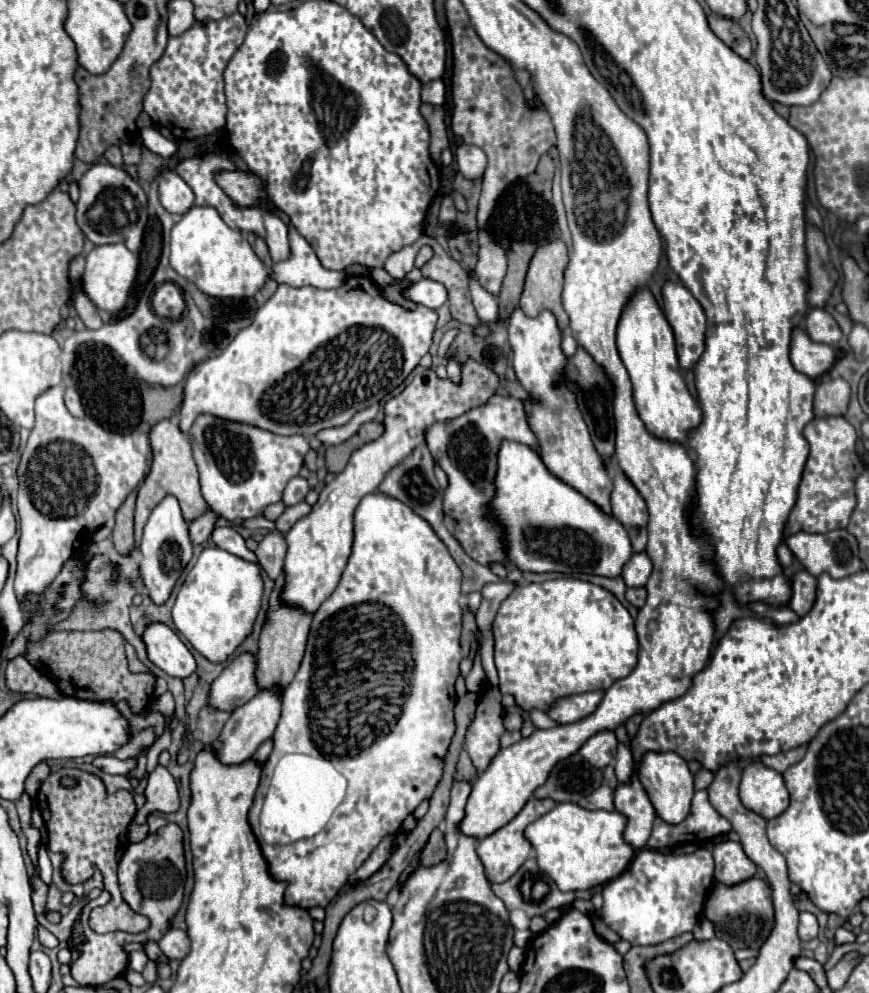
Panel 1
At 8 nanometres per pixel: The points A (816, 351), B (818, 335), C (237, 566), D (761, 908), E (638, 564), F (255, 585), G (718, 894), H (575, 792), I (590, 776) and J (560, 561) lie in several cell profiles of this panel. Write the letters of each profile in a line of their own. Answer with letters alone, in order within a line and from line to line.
A
B
C F
D G
E
H I
J

